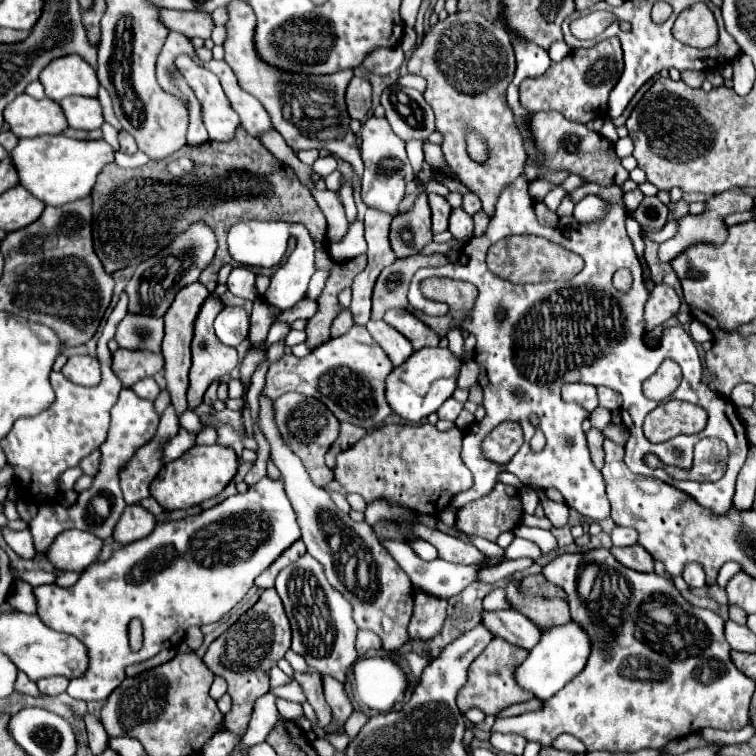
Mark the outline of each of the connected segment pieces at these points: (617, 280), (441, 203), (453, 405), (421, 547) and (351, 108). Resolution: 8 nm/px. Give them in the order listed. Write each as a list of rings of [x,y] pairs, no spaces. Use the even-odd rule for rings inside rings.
[[[618,270],[618,272],[614,274],[612,282],[614,282],[614,288],[616,288],[616,290],[628,292],[628,288],[632,286],[632,276],[630,276],[628,270]]]
[[[428,194],[430,200],[430,208],[432,208],[432,232],[444,232],[448,230],[448,216],[450,216],[450,204],[446,198],[438,196],[438,194]]]
[[[448,398],[446,402],[444,402],[444,406],[440,406],[438,408],[438,418],[442,418],[442,420],[456,420],[458,418],[458,414],[462,412],[462,404],[460,402],[456,402],[454,398]]]
[[[416,540],[416,544],[412,544],[412,550],[422,558],[422,560],[436,560],[438,552],[436,548],[432,548],[432,544],[424,542],[424,540]]]
[[[354,76],[354,80],[346,88],[346,108],[350,118],[356,118],[356,120],[366,118],[370,110],[370,96],[372,96],[370,82],[360,76]]]

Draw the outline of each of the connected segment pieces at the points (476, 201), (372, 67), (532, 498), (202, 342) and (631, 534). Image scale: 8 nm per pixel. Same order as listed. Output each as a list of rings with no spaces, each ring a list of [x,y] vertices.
[[[466,194],[466,196],[464,196],[464,204],[462,204],[462,208],[464,208],[470,216],[474,216],[476,212],[480,212],[480,210],[482,210],[480,198],[478,198],[476,194]]]
[[[376,48],[372,54],[364,58],[364,68],[376,76],[386,76],[390,72],[396,72],[400,64],[404,62],[402,48]]]
[[[522,486],[521,489],[522,490],[519,489],[519,495],[522,498],[524,512],[527,514],[534,514],[535,508],[539,503],[538,495],[525,486]]]
[[[210,294],[208,300],[204,302],[204,308],[200,308],[200,316],[196,318],[196,328],[194,328],[194,338],[192,338],[190,388],[188,388],[188,408],[190,410],[194,410],[202,402],[202,396],[212,382],[228,376],[238,364],[236,348],[228,348],[226,344],[220,344],[220,340],[216,340],[216,334],[212,332],[212,324],[214,324],[214,318],[220,314],[220,308],[224,308],[224,302],[220,298],[216,298],[214,294]]]
[[[616,526],[612,530],[612,542],[616,546],[632,546],[632,544],[638,542],[636,530],[634,528],[620,528],[620,526]]]

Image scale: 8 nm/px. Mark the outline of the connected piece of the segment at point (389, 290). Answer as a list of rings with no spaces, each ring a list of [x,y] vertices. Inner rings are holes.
[[[414,254],[408,258],[398,258],[394,264],[386,266],[374,284],[372,318],[380,320],[384,312],[390,308],[404,308],[412,312],[406,300],[406,292],[408,292],[408,284],[412,276],[416,274],[416,270],[424,266],[444,266],[448,262],[450,260],[446,254],[430,254],[430,256]]]

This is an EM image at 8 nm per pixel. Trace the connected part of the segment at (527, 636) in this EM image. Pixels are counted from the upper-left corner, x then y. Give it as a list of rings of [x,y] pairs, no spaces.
[[[482,610],[482,622],[494,636],[504,638],[506,642],[522,646],[526,650],[534,648],[542,636],[542,630],[516,610]]]

